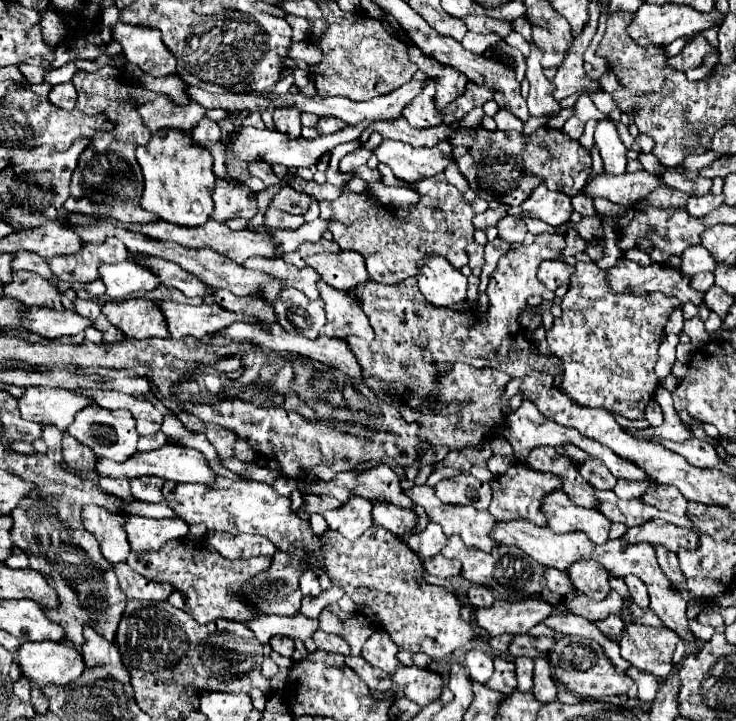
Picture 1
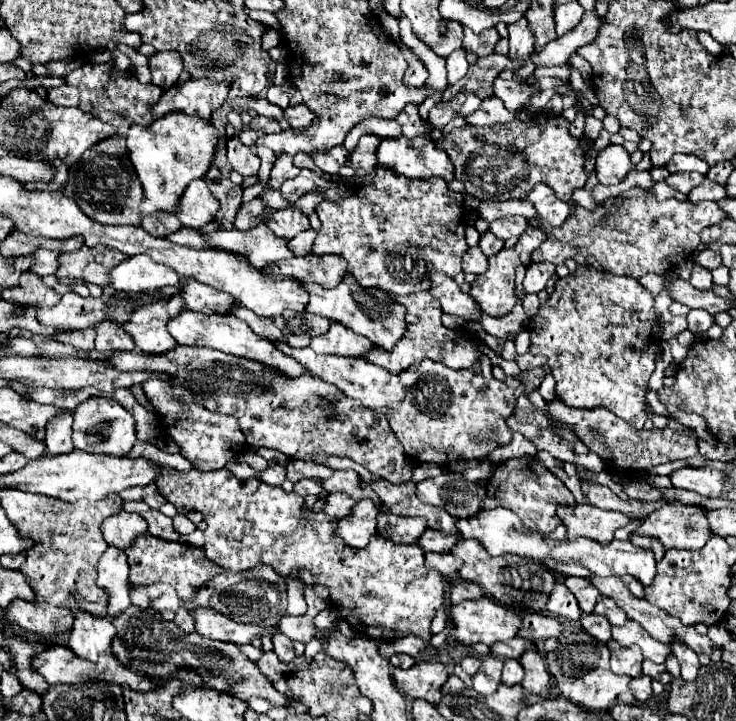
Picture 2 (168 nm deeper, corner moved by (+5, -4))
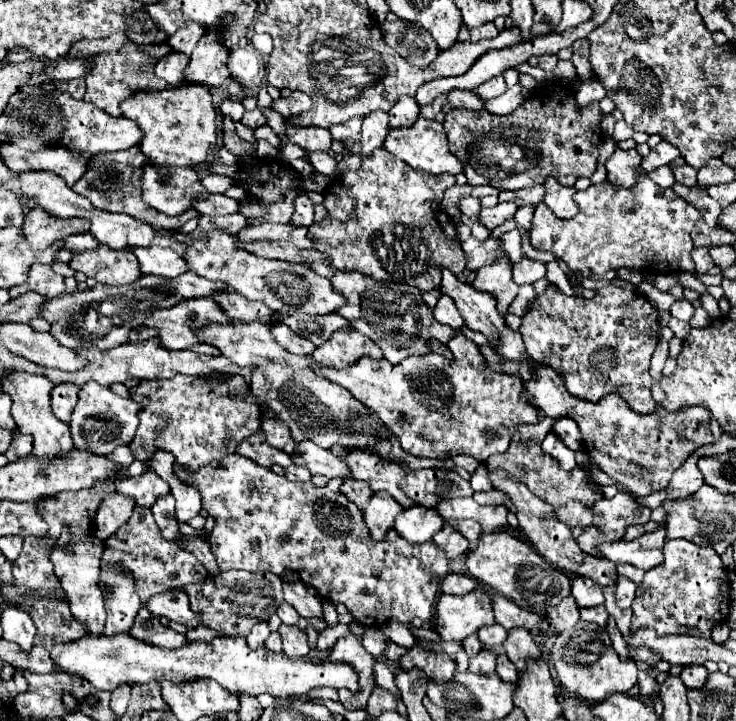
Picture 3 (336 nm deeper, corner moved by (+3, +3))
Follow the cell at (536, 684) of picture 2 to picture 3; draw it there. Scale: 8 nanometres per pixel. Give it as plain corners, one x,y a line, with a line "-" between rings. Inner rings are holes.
512,628
512,632
508,632
508,640
504,640
504,650
520,672
526,670
528,658
540,656
540,648
536,646
532,634
526,628

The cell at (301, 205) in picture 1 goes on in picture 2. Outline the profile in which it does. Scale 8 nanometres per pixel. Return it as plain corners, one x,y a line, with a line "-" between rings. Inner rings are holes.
254,199
250,203
242,203
242,209
238,211
238,215
234,219
234,227
236,229
250,229
254,225
264,223
264,217
262,217
264,211
270,211
270,215
274,213
274,209
268,207
262,199

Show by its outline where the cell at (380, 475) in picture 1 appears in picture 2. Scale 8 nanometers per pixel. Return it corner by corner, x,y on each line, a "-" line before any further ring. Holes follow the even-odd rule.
352,469
336,471
330,479
324,479
322,481
322,487
328,493
346,493
354,501
360,501
362,497
370,497
370,499
376,501
376,507
382,507
382,501
378,499
378,495
374,495
370,489
364,489
362,477
356,471
352,471

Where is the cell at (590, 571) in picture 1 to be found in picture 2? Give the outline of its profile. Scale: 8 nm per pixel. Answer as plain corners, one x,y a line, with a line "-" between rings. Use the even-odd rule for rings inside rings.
566,577
564,585
574,593
578,599
578,605
584,613
592,613
596,599
598,599
598,589
584,577

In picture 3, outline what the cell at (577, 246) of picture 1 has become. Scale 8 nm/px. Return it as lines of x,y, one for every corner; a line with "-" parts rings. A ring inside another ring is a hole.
646,174
638,178
638,184
630,190
612,186
612,184
592,184
590,188
582,190
576,194
576,204
580,206
580,212
574,218
556,218
546,204
538,204
532,220
532,230
530,230
530,244
536,250
548,250
554,252
560,260
566,262
566,266
572,272
580,272
582,278
592,276
602,276
610,268
632,268
638,272
646,274
662,274
664,270
676,270
676,272
694,272
694,262
690,260
690,250
692,250
692,240
690,240
690,230
700,218
700,212
692,208
686,200
682,200
674,190
670,188
660,188
654,184

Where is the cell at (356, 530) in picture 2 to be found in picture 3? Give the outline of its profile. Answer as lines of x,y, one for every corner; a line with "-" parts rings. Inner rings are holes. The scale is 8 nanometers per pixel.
376,492
372,500
364,506
364,522
372,534
374,540
384,540
386,532
392,530
394,518
402,512
404,508
388,496
388,492

